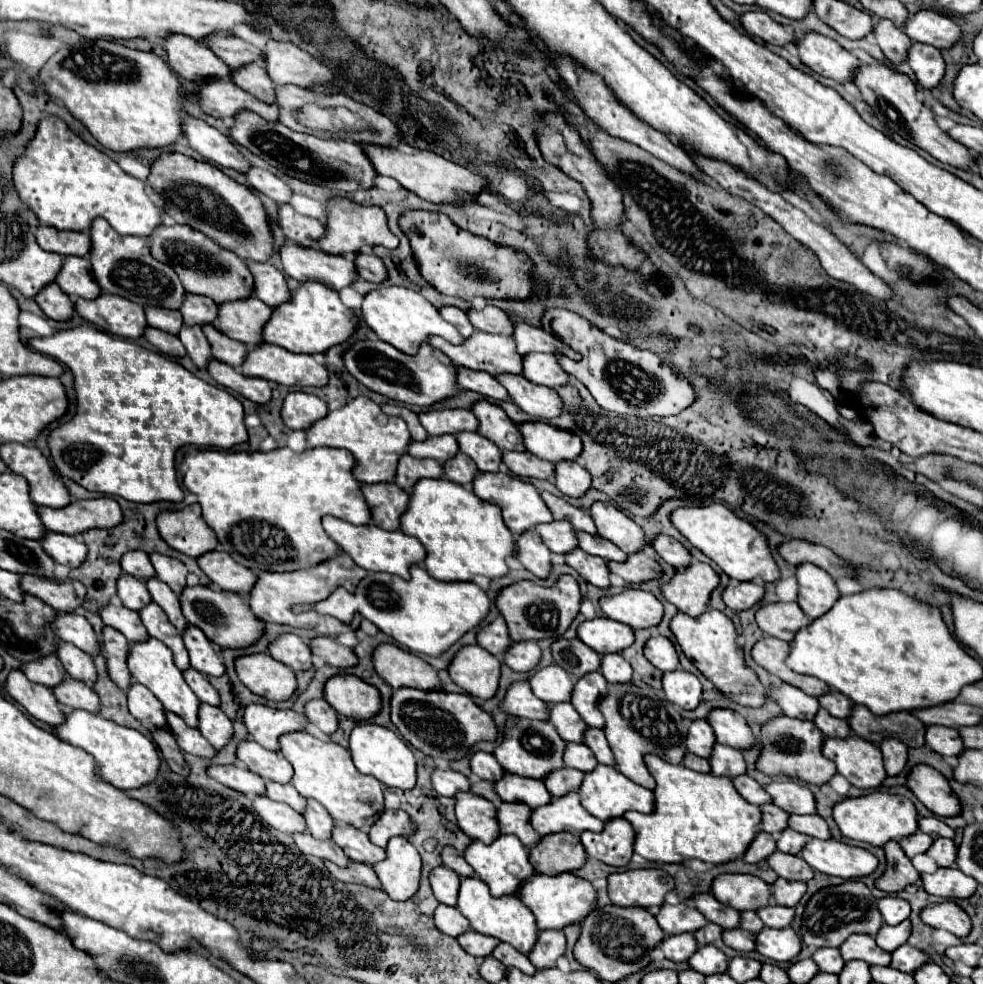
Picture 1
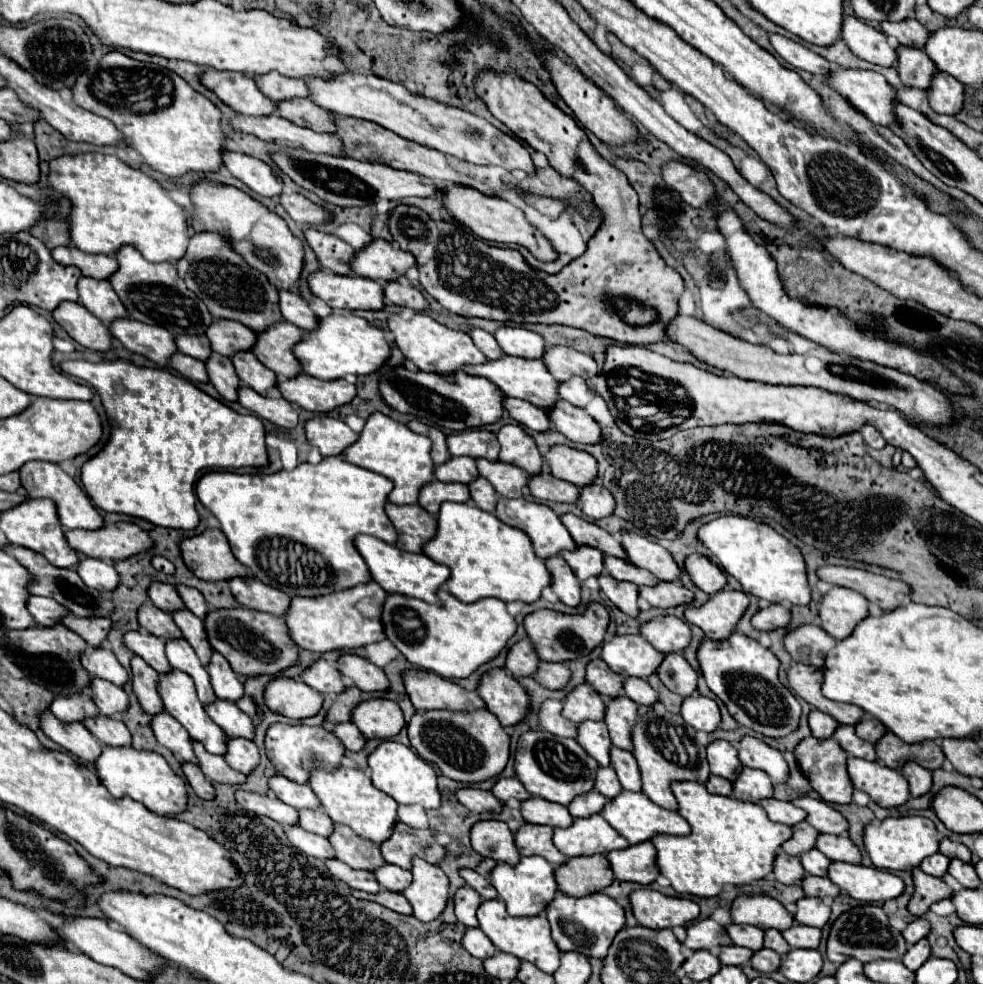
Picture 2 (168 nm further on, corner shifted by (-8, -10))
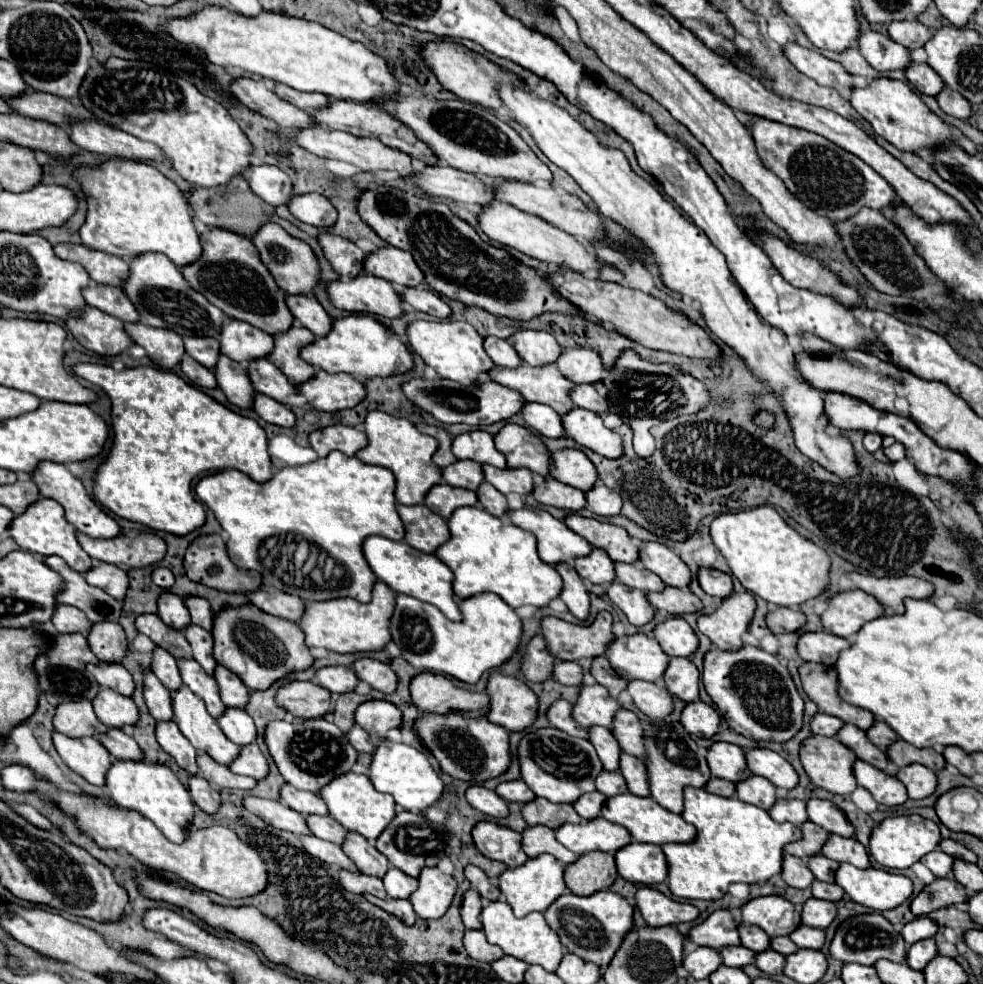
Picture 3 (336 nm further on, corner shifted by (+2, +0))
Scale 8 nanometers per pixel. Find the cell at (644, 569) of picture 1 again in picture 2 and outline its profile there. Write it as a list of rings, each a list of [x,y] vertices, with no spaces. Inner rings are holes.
[[[659,582],[655,588],[641,588],[641,598],[645,598],[653,608],[675,608],[693,602],[693,592],[677,582]]]

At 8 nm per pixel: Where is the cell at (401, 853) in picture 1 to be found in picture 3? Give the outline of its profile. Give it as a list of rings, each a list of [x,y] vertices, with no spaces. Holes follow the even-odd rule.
[[[427,866],[425,870],[421,870],[417,880],[419,886],[409,896],[415,914],[425,920],[441,918],[455,896],[457,882],[453,880],[453,876],[443,874],[439,868],[427,868]]]

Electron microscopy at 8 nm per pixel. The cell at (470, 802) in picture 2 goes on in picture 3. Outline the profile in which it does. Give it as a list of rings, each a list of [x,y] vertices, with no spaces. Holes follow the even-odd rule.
[[[473,784],[467,788],[465,796],[467,796],[467,802],[483,814],[489,814],[493,818],[507,816],[507,802],[501,800],[501,796],[497,796],[493,790],[487,790],[479,784]]]

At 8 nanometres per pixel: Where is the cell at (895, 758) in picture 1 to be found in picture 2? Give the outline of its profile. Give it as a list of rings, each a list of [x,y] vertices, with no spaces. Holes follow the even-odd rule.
[[[907,764],[907,768],[903,768],[901,774],[907,778],[913,798],[929,794],[929,790],[933,786],[933,774],[931,772],[927,772],[925,768],[919,768],[919,764]]]

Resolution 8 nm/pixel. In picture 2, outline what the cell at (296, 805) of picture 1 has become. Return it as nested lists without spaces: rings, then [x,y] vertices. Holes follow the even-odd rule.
[[[299,810],[299,826],[303,826],[311,834],[319,836],[331,836],[333,834],[333,820],[323,812],[309,812],[309,810]]]

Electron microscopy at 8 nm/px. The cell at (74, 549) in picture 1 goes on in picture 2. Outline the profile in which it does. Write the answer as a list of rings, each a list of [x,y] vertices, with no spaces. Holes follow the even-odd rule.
[[[81,558],[77,566],[77,574],[81,580],[99,592],[113,592],[119,586],[119,574],[111,562]]]

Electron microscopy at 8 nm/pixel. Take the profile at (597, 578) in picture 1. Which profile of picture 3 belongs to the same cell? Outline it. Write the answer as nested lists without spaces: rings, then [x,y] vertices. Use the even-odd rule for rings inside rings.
[[[611,582],[607,586],[607,596],[617,608],[623,610],[627,620],[635,626],[643,626],[653,618],[653,608],[641,590],[633,590],[631,586]]]

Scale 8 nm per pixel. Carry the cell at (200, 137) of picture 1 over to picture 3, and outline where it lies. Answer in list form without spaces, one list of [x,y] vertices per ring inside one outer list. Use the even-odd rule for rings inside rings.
[[[249,164],[243,170],[243,178],[249,182],[249,188],[271,206],[287,204],[293,196],[289,176],[277,166],[269,164]]]

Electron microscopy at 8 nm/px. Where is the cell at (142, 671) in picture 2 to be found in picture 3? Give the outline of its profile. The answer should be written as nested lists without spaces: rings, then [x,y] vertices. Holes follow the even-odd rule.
[[[143,670],[143,696],[147,702],[147,708],[155,720],[171,720],[173,708],[171,708],[171,696],[169,690],[161,684],[161,680],[153,674],[153,670]]]

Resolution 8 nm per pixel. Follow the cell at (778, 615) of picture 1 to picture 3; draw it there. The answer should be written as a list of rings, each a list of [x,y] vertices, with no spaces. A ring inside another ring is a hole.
[[[801,632],[797,640],[797,652],[805,662],[819,662],[833,666],[837,654],[851,642],[829,632]]]

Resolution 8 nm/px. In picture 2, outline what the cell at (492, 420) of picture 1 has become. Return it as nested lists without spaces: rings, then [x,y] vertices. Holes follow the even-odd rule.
[[[519,424],[503,426],[499,430],[497,438],[499,438],[499,444],[501,444],[501,452],[499,452],[501,462],[515,464],[515,466],[523,468],[529,476],[541,474],[543,458],[537,450],[537,444],[525,432],[525,428],[521,428]]]

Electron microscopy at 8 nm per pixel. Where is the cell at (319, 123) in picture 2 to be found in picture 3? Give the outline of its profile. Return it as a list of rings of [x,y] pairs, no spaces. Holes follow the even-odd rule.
[[[333,100],[333,106],[329,106],[329,110],[315,110],[313,112],[313,120],[317,124],[325,126],[327,130],[343,130],[343,132],[349,132],[349,134],[359,136],[359,138],[375,138],[375,140],[383,142],[385,146],[403,150],[411,158],[417,158],[417,160],[421,160],[425,164],[437,164],[437,156],[421,140],[417,140],[415,134],[407,126],[403,126],[397,118],[393,118],[391,114],[387,114],[387,112],[375,108],[375,106],[359,104],[359,102]]]

